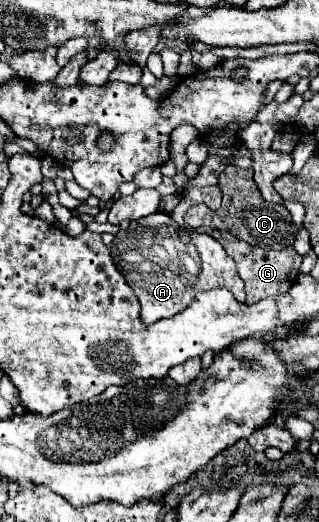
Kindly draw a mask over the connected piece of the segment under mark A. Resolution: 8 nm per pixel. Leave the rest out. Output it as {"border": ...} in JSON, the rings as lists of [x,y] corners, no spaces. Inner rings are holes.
{"border":[[[163,211],[129,223],[129,229],[121,229],[111,243],[111,255],[141,303],[141,321],[145,325],[183,311],[199,291],[215,287],[229,289],[239,303],[245,303],[243,279],[221,243],[207,233],[193,233],[179,227]]]}

